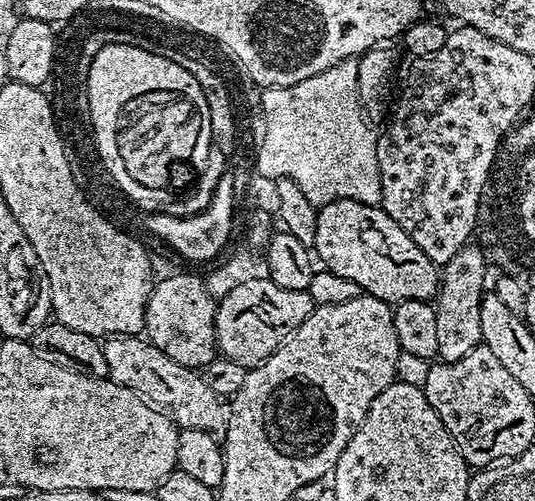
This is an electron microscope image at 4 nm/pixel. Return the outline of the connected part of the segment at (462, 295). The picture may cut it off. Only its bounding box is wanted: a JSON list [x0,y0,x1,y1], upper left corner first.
[433,243,486,362]

